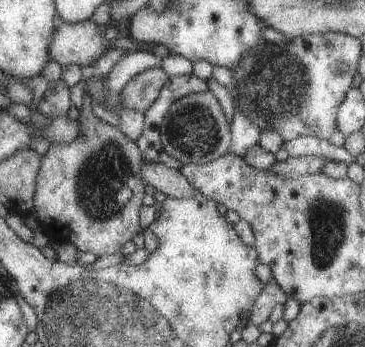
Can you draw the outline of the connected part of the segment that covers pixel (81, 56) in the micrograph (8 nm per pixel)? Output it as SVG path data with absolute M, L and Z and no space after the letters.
M89 20L77 24L63 22L55 31L50 59L62 67L93 65L111 48L110 41L105 39L98 26Z

